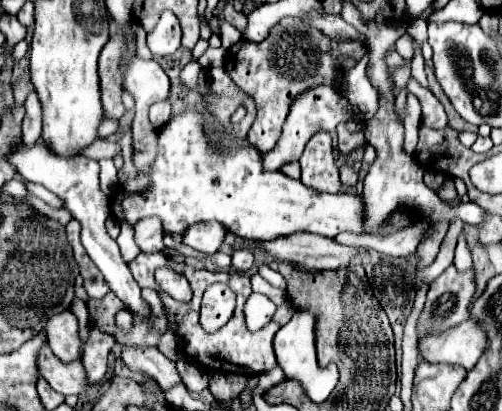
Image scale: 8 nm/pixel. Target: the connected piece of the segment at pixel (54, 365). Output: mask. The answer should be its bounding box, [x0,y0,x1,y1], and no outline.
[37,345,89,395]

